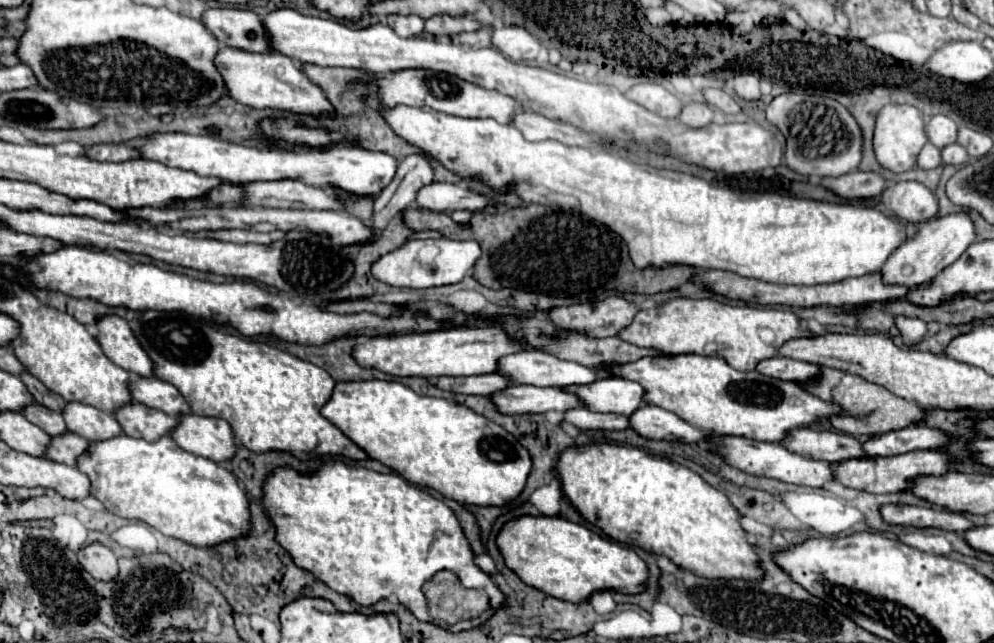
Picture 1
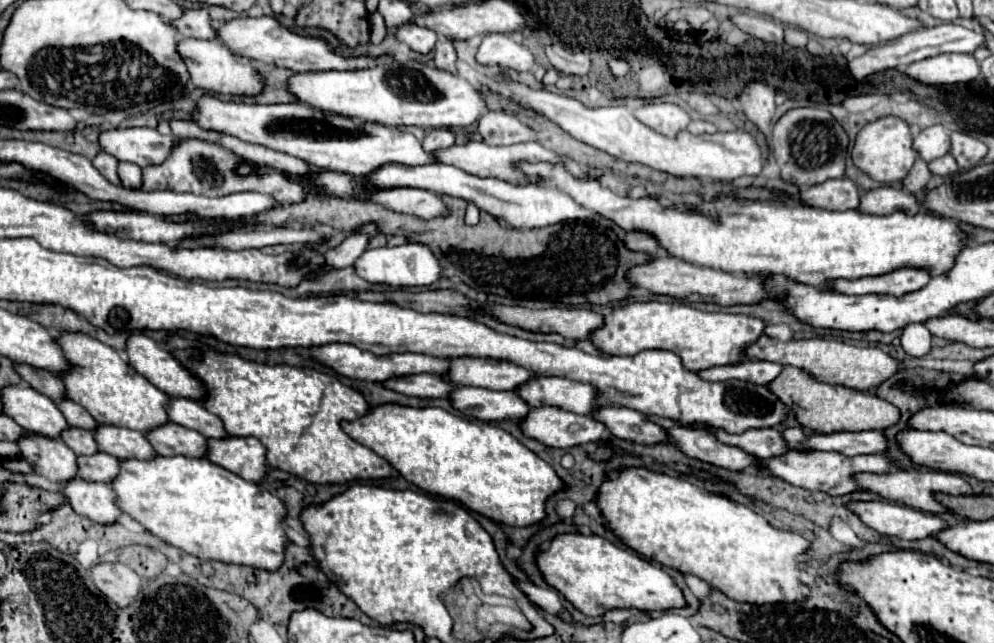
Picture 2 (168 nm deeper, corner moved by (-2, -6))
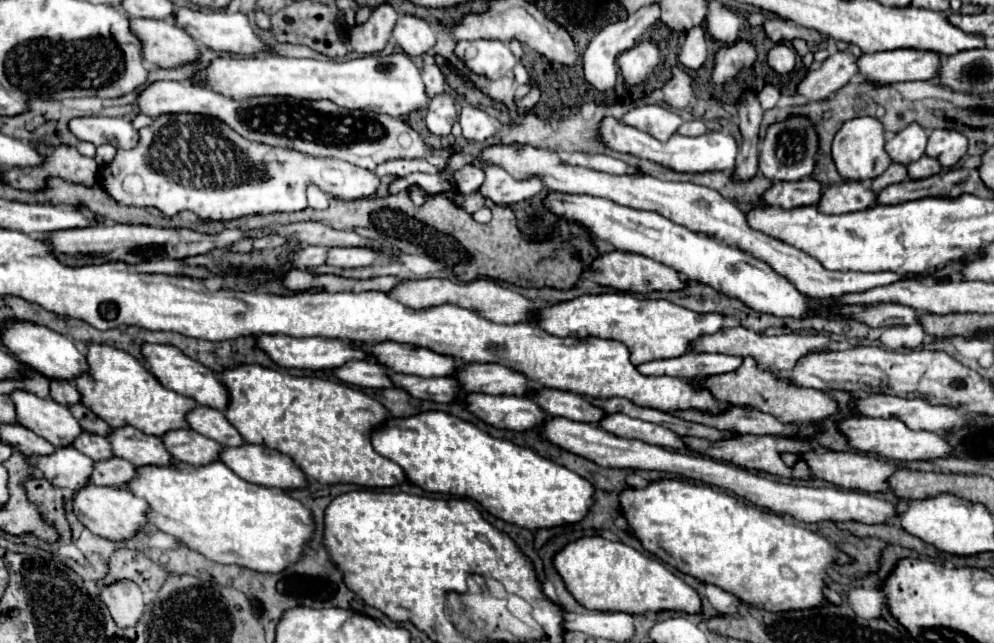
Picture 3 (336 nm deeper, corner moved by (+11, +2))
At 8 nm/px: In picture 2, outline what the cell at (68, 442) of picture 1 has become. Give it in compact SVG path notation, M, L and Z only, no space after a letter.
M99 452L97 456L79 456L77 464L81 468L81 472L79 472L81 480L111 484L119 474L121 460L117 460L115 456L109 456L105 452Z

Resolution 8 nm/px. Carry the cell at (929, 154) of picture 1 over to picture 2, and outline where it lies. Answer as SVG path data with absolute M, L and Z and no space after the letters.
M917 160L915 164L913 164L913 168L909 170L909 174L903 178L903 188L907 190L907 192L911 192L911 194L917 194L919 190L923 190L925 186L927 186L927 182L931 180L931 172L929 172L929 168L927 168L927 162L925 160Z

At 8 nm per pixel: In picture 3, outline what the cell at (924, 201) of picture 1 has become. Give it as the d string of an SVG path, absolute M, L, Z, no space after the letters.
M842 182L840 186L830 186L824 190L824 196L818 202L820 212L824 214L846 214L858 212L874 206L878 200L878 192L872 192L864 182Z

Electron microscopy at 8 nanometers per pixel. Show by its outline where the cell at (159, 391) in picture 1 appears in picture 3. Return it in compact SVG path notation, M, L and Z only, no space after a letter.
M196 406L186 414L186 422L192 430L200 432L206 438L216 440L222 446L240 446L244 438L238 430L224 418L224 412L208 406Z

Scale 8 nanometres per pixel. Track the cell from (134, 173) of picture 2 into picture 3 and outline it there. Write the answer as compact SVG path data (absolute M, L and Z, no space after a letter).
M102 144L102 146L98 146L98 150L96 150L96 162L102 166L102 164L110 164L112 160L114 160L114 156L116 156L116 148L112 146L112 144Z

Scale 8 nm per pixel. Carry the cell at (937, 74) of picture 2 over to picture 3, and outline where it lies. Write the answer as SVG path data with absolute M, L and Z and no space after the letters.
M898 48L888 52L862 54L858 60L860 72L878 84L906 82L906 80L932 80L940 74L938 52Z

